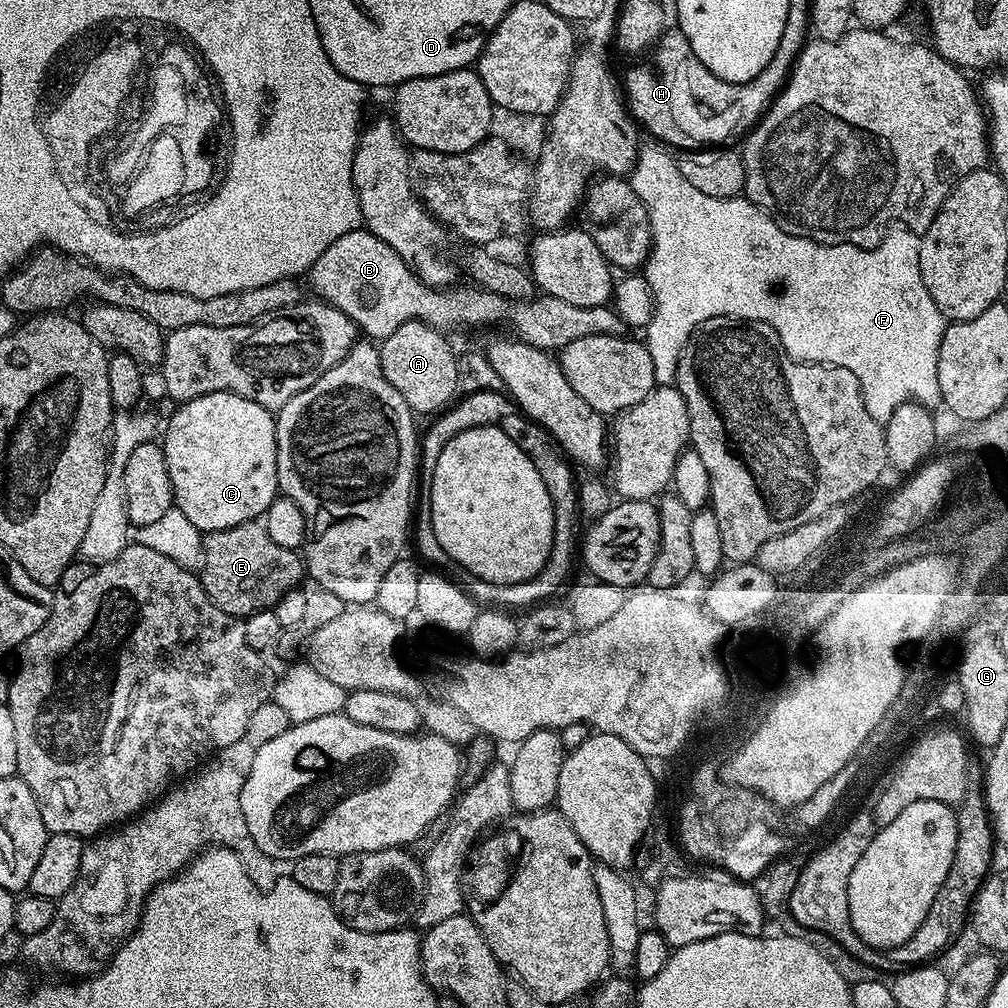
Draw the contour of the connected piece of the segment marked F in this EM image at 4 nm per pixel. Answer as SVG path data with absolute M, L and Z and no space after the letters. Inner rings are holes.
M651 142L639 149L636 154L636 164L630 173L630 183L634 194L642 198L642 202L648 211L648 221L652 231L652 252L648 255L648 261L644 263L642 275L652 291L652 317L646 329L646 343L650 362L654 362L654 378L657 385L668 386L673 383L676 363L680 357L680 351L686 346L688 339L694 334L694 330L702 322L719 316L733 316L739 320L761 320L770 325L778 334L782 342L785 354L791 360L802 360L810 364L833 364L842 366L858 378L862 386L862 398L866 402L866 410L875 420L887 422L898 410L898 406L915 402L925 406L939 405L940 387L938 386L938 350L942 342L942 334L946 327L944 315L934 306L934 298L930 298L930 290L926 290L926 282L922 282L922 274L918 266L918 254L920 253L920 236L903 226L893 227L885 231L884 239L874 248L859 248L853 244L820 244L809 236L795 236L784 228L781 228L763 208L752 203L747 198L731 196L730 198L710 198L702 194L702 190L690 186L686 178L682 178L682 170L677 157L667 147L659 143Z

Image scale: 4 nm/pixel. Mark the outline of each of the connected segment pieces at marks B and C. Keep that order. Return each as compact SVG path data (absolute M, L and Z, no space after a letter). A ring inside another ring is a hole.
M357 230L350 234L342 234L326 250L322 250L322 258L314 262L306 273L308 284L317 292L319 299L326 304L334 305L342 314L346 314L356 324L365 337L373 341L382 342L398 326L402 326L411 320L424 320L432 328L449 330L448 328L480 328L483 324L496 324L499 320L505 320L516 327L515 335L524 343L535 348L545 350L559 350L570 342L576 342L578 338L587 336L624 336L626 325L611 306L574 306L557 296L537 295L531 300L510 300L506 296L499 296L493 292L485 292L476 286L460 288L461 286L449 286L443 288L430 288L421 282L416 275L406 266L404 259L396 253L382 238L378 238L373 232Z
M215 392L214 394L199 396L193 400L185 400L177 408L180 409L169 418L168 429L164 432L164 440L162 439L164 461L166 462L166 470L170 474L172 498L175 507L180 508L182 514L186 514L186 518L190 518L190 522L194 522L194 526L201 534L233 528L242 522L260 520L264 515L264 511L270 506L270 502L276 500L280 486L278 470L276 469L276 422L273 413L267 408L258 406L258 402L236 396L232 392Z

